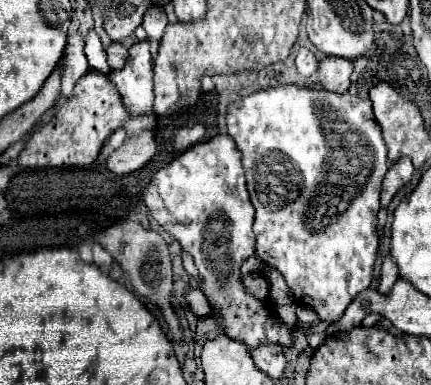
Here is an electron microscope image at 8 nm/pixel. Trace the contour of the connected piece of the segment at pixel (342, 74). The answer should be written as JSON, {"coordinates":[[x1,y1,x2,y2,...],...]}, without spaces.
{"coordinates":[[324,56,318,66,318,82,322,84,324,90,330,92,346,92,350,86,350,76,352,76,352,62,342,60,342,58,332,58]]}

